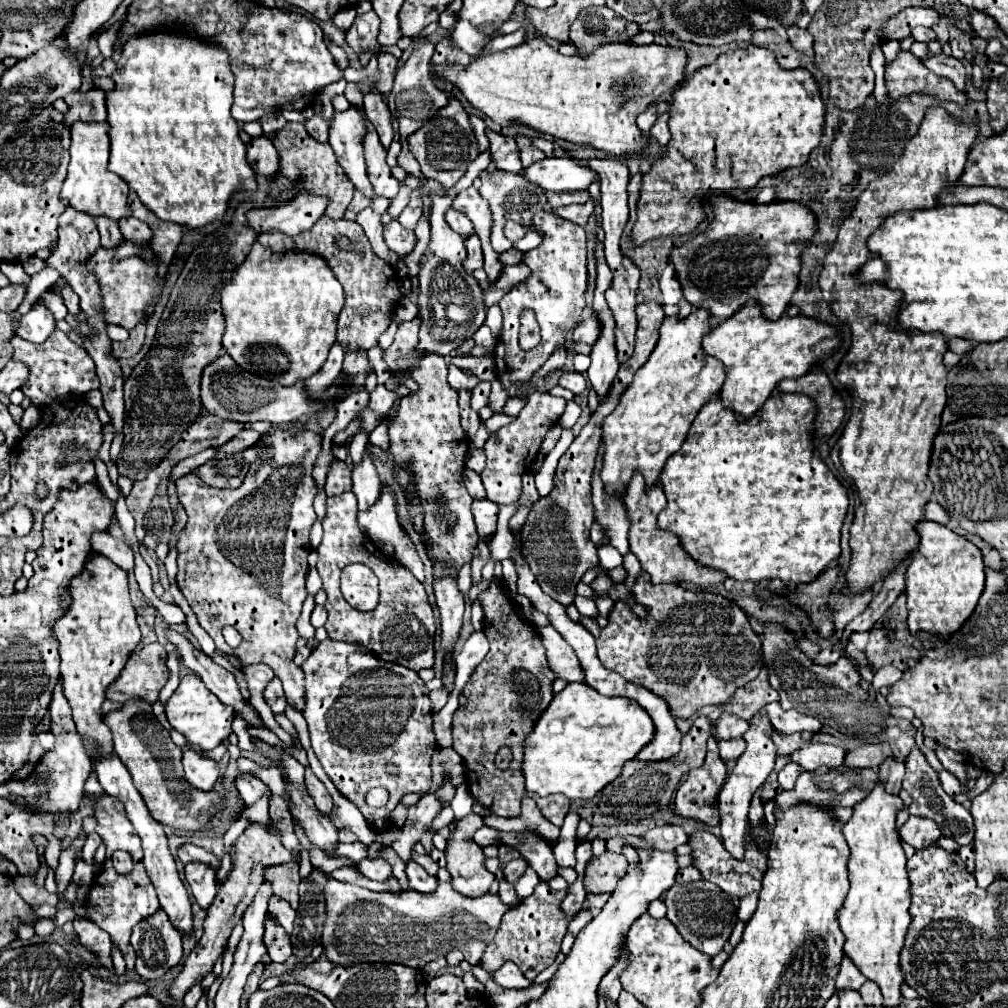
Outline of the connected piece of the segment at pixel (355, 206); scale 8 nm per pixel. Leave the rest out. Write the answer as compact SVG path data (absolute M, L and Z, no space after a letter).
M355 192L355 196L353 196L353 200L351 200L351 204L349 204L349 208L347 208L347 212L345 212L345 218L347 220L355 220L355 216L357 216L357 212L361 212L363 208L367 208L369 206L369 198L365 198L363 194L359 194L359 192Z

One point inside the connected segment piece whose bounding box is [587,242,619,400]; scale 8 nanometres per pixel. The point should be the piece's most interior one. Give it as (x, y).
(603, 369)

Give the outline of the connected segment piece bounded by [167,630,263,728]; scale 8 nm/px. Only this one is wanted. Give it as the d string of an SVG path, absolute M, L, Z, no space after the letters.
M167 632L169 640L173 642L173 646L181 652L181 662L191 668L195 674L201 676L201 680L205 682L205 686L219 696L219 700L227 706L233 706L237 714L241 714L249 724L257 726L257 728L263 728L263 722L261 718L257 716L257 712L253 710L251 704L245 704L239 688L237 688L237 682L233 678L231 672L227 672L225 668L221 668L219 664L215 664L209 656L201 654L183 634L177 634L177 632Z

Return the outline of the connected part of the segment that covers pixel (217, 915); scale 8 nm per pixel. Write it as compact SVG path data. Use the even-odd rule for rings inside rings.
M265 824L265 826L249 826L235 840L235 852L233 852L233 858L231 858L231 872L223 880L223 884L219 886L217 900L207 910L207 918L203 922L205 932L203 932L201 940L195 944L193 952L187 956L181 972L177 974L177 978L173 980L173 984L171 984L169 992L167 992L173 1000L183 1000L183 996L213 970L217 958L223 954L223 950L227 946L227 940L229 940L233 928L241 922L245 908L253 902L259 886L263 884L265 868L277 866L277 864L287 864L290 861L300 864L300 855L285 850L281 840L279 840L279 836L275 832L269 832L269 824Z

